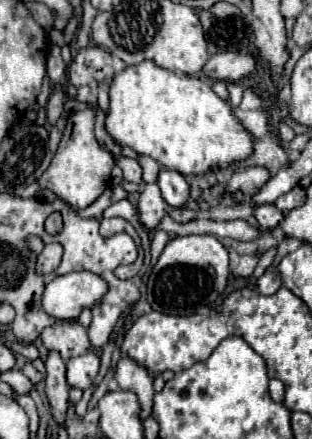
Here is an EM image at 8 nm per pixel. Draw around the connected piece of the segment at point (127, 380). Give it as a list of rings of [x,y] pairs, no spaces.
[[[123,356],[115,368],[115,382],[121,390],[131,390],[137,394],[137,400],[141,404],[141,420],[151,416],[153,408],[153,378],[145,368],[141,368],[135,360],[129,356]]]

